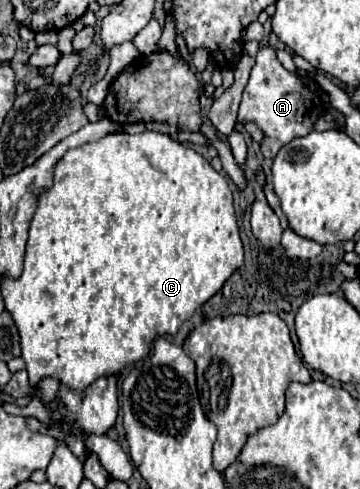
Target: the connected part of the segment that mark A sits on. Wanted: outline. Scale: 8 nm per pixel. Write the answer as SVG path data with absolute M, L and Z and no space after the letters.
M260 48L258 56L256 56L256 62L252 66L252 72L250 72L250 80L244 88L244 94L242 94L242 104L240 104L240 112L238 112L238 122L256 122L264 134L266 134L266 140L262 142L262 154L266 158L274 158L278 154L278 150L288 144L290 140L298 138L298 136L306 136L308 132L314 130L314 122L318 120L318 116L324 112L324 106L320 102L320 98L316 94L312 94L300 80L296 74L288 72L280 60L276 58L276 50L274 48Z

